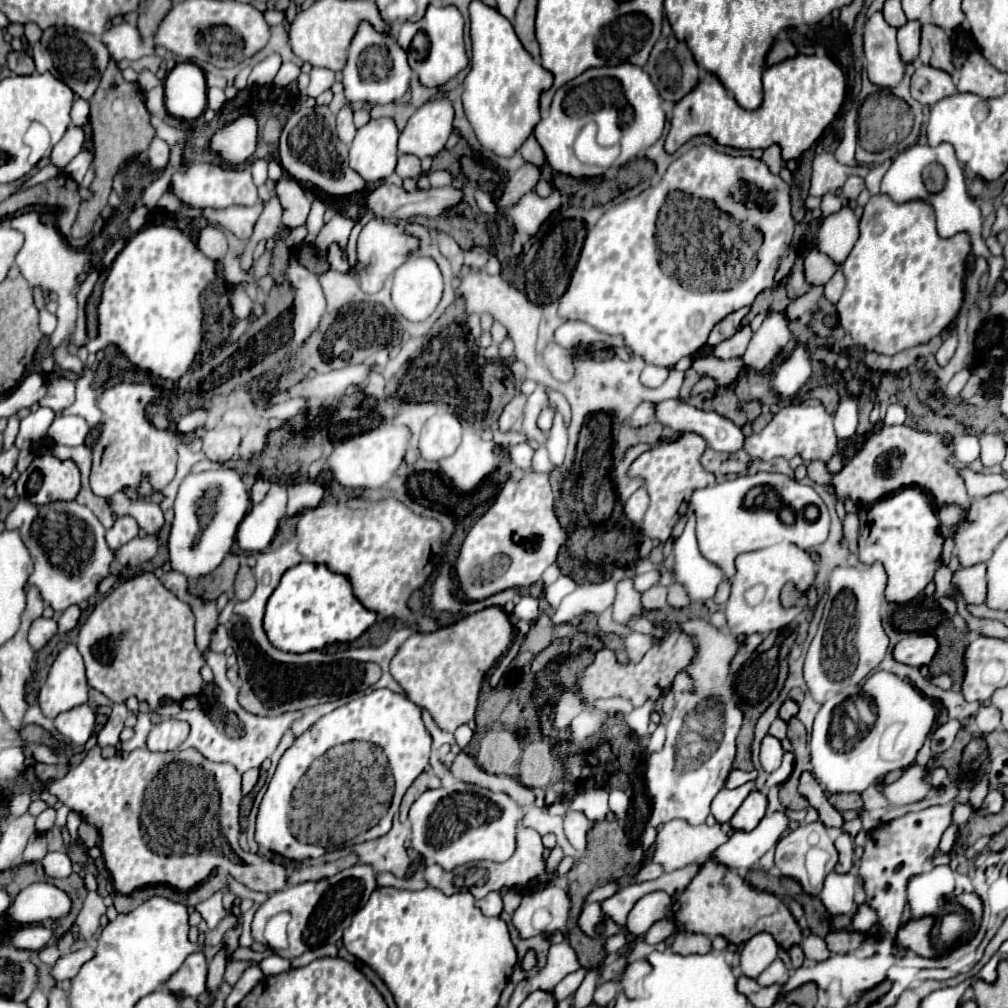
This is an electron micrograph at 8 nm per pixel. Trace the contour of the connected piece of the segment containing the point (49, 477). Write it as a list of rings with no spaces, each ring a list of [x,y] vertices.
[[[39,455],[33,461],[41,475],[41,485],[27,497],[31,503],[51,503],[51,501],[73,501],[81,489],[79,469],[73,461],[59,461],[53,455]]]

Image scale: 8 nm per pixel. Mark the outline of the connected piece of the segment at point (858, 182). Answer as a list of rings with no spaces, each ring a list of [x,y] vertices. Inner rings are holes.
[[[849,177],[841,191],[843,191],[845,199],[857,199],[859,193],[861,193],[861,189],[863,189],[863,179],[861,177]]]

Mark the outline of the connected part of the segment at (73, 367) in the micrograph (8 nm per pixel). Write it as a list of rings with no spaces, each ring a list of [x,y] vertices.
[[[65,343],[59,345],[57,349],[53,350],[55,360],[62,371],[73,371],[79,373],[82,363],[78,357],[69,355]]]

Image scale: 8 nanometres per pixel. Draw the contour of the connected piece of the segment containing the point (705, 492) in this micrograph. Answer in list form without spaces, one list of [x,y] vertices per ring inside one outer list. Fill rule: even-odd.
[[[757,473],[697,489],[691,497],[689,513],[697,517],[699,551],[707,561],[719,565],[727,579],[735,575],[735,559],[739,553],[765,549],[781,541],[791,541],[801,549],[811,549],[821,545],[829,531],[829,513],[823,499],[811,487],[781,473]],[[807,505],[819,509],[815,521],[805,517]],[[787,511],[789,521],[785,519]]]

